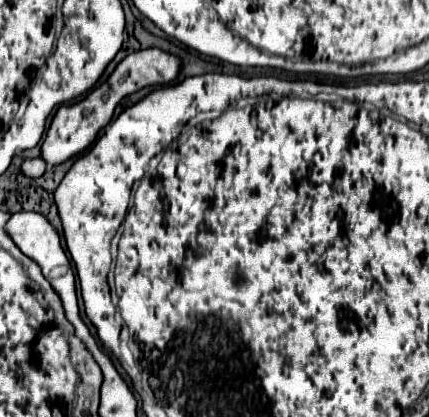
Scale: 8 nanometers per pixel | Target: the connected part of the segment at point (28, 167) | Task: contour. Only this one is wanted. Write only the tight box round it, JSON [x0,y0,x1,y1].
[22,159,46,177]

